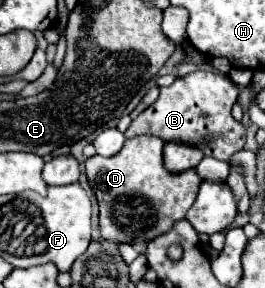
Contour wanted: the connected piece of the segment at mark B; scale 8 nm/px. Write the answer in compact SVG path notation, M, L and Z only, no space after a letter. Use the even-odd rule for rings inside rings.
M196 70L178 76L168 88L160 88L158 102L146 108L126 130L126 138L152 134L164 142L182 142L186 146L200 146L204 156L228 162L230 156L244 146L244 126L232 118L232 106L238 100L238 86L224 74Z

